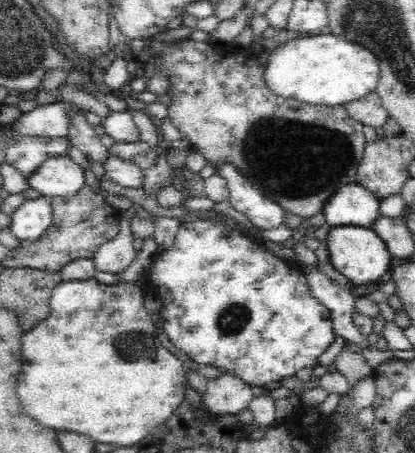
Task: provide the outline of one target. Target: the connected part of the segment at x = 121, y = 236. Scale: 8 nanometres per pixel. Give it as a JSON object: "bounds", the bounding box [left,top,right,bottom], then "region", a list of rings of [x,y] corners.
{"bounds":[92,205,137,274],"region":[[[132,205],[123,211],[121,217],[123,220],[128,219],[128,223],[124,226],[124,223],[121,222],[120,232],[95,251],[92,261],[96,272],[121,274],[136,258],[134,237],[130,232],[130,219],[137,217],[136,208]]]}

